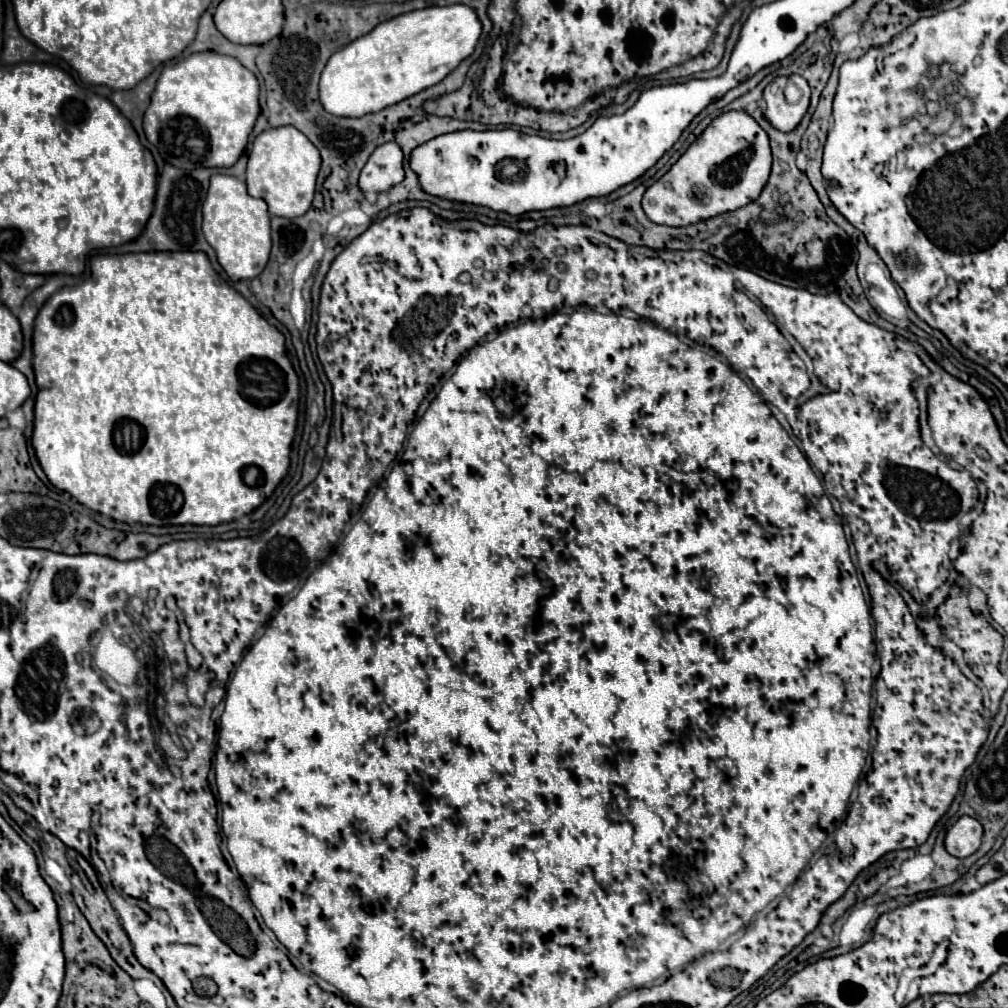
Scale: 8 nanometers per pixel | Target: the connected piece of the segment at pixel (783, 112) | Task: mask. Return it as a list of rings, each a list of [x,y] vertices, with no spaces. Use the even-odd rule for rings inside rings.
[[[788,75],[788,77],[776,77],[770,85],[764,89],[764,101],[766,119],[778,129],[778,131],[792,131],[802,117],[808,111],[810,103],[810,87],[802,75]],[[794,83],[800,89],[800,99],[796,103],[790,103],[784,95],[786,85]]]

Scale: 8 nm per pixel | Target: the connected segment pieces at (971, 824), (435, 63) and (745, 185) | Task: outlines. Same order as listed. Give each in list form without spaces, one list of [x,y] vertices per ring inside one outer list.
[[[960,817],[950,831],[946,833],[946,851],[954,857],[968,857],[974,851],[978,851],[980,843],[982,843],[982,825],[978,819],[974,817]]]
[[[462,3],[446,5],[446,7],[426,7],[384,21],[376,25],[368,35],[354,39],[342,51],[336,51],[328,59],[318,83],[318,97],[322,109],[336,117],[362,117],[368,113],[382,111],[384,107],[390,107],[394,103],[400,103],[410,95],[416,95],[440,83],[450,71],[454,71],[466,57],[474,53],[480,35],[482,35],[482,23],[476,11]]]
[[[746,111],[718,115],[688,151],[644,193],[644,213],[656,225],[682,227],[702,219],[740,209],[758,199],[772,165],[766,131]]]

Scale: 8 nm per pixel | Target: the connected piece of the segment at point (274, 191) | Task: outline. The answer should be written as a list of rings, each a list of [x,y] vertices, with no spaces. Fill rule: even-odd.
[[[270,127],[262,131],[252,143],[252,153],[248,157],[246,171],[248,193],[252,197],[264,199],[268,203],[270,215],[300,217],[312,205],[320,163],[320,151],[296,127]]]

